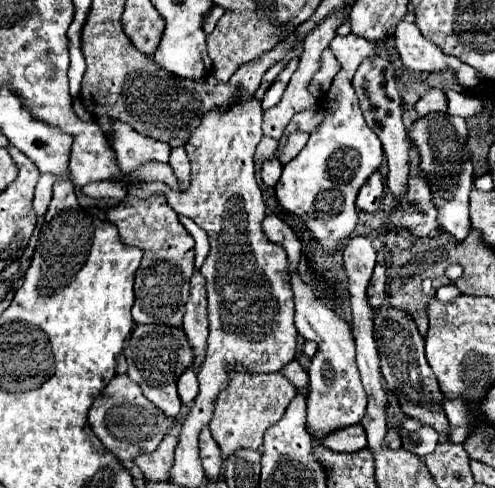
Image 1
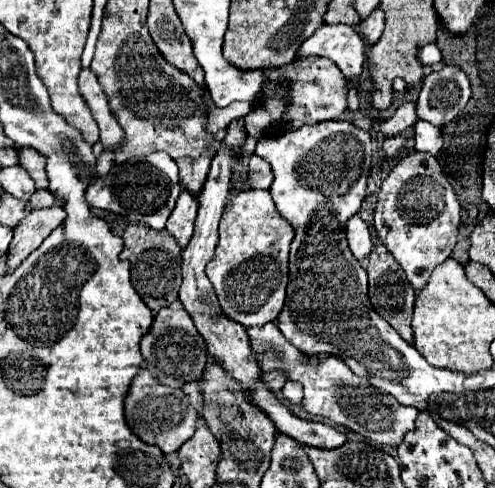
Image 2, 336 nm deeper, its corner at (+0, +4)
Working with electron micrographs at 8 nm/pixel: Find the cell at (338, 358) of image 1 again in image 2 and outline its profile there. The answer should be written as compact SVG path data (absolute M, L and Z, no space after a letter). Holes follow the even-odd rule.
M243 190L231 200L219 222L215 256L207 264L207 278L213 284L221 312L229 320L249 328L263 326L279 316L285 302L291 240L293 228L287 220L281 220L269 190Z

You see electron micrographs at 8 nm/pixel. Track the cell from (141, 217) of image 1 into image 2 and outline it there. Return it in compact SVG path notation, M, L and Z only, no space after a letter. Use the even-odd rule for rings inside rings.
M129 224L123 234L125 248L121 252L121 260L129 260L131 264L131 282L143 302L157 312L163 306L171 306L179 300L179 286L181 286L181 248L167 230L153 232L149 226Z

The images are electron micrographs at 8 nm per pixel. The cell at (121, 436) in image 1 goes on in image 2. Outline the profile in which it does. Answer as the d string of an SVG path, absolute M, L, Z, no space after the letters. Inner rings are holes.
M141 370L141 374L133 380L131 392L125 400L125 418L129 428L147 444L155 444L163 450L163 454L173 454L181 448L189 436L195 432L197 410L189 404L189 398L183 390L175 390L169 386L161 386L149 370Z

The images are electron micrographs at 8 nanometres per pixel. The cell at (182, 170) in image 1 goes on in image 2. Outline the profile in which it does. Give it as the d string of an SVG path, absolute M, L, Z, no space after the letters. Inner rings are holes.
M181 192L175 210L171 212L169 220L167 220L167 232L175 238L175 242L185 248L193 236L193 224L195 224L195 216L197 216L197 200L193 196L189 196L189 192Z

